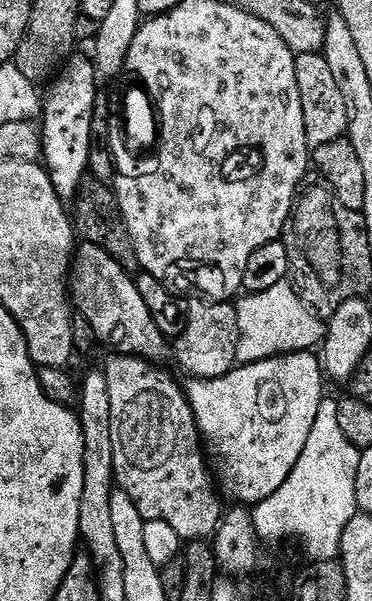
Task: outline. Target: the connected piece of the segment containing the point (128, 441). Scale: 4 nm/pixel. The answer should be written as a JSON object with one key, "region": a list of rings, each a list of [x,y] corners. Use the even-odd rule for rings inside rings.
{"region":[[[109,356],[103,363],[107,382],[107,400],[111,406],[111,452],[113,453],[113,477],[116,489],[131,498],[131,504],[146,522],[159,520],[171,524],[182,540],[205,540],[217,533],[217,525],[223,517],[222,499],[211,481],[211,474],[205,471],[206,459],[195,441],[194,435],[177,431],[177,414],[161,391],[157,374],[140,357]]]}

